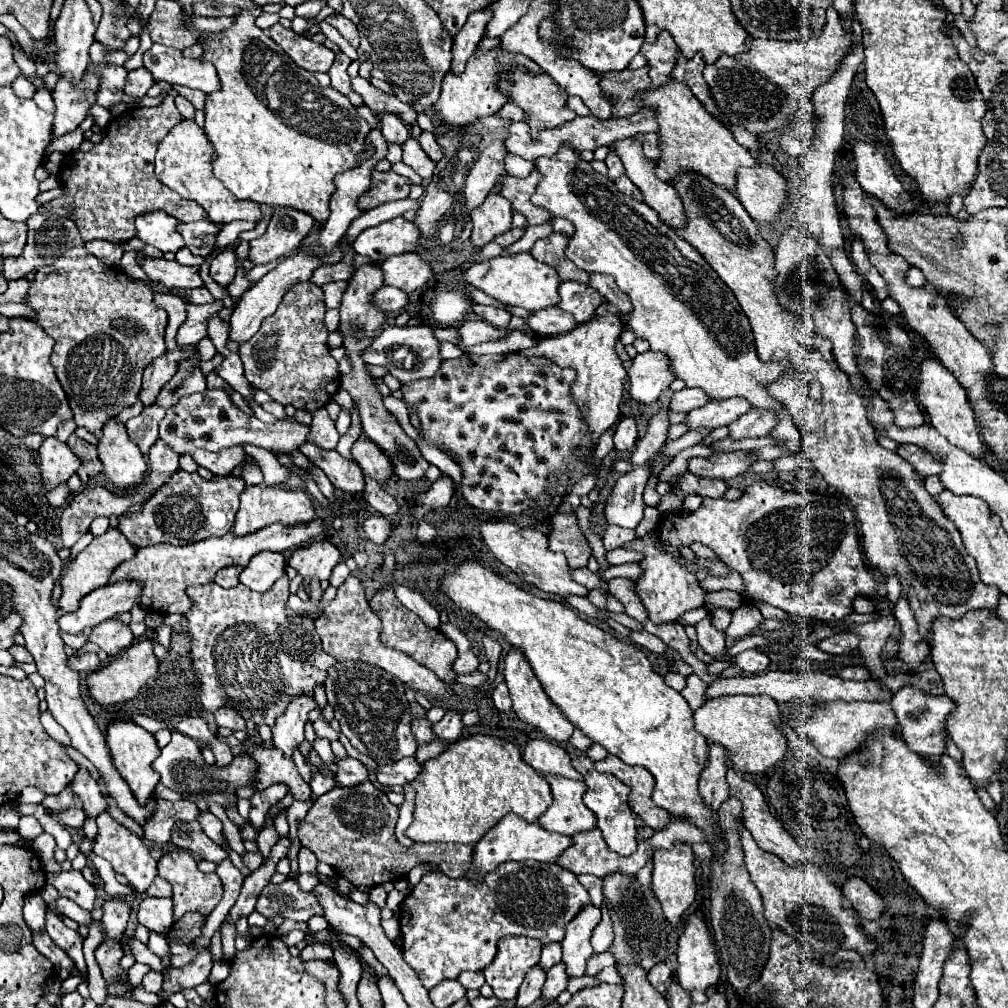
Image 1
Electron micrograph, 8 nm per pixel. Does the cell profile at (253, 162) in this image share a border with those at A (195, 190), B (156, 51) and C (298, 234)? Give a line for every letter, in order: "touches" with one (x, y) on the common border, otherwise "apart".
A: touches (218, 178)
B: touches (217, 74)
C: touches (298, 211)

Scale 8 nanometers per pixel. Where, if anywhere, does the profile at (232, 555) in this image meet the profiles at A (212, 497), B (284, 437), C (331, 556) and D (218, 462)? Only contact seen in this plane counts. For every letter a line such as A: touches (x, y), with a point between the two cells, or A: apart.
A: touches (185, 543)
B: apart
C: touches (306, 543)
D: apart

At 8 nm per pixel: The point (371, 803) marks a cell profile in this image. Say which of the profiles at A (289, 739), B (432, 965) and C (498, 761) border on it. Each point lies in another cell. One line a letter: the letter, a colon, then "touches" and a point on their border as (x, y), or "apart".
A: apart
B: touches (450, 876)
C: touches (445, 842)

